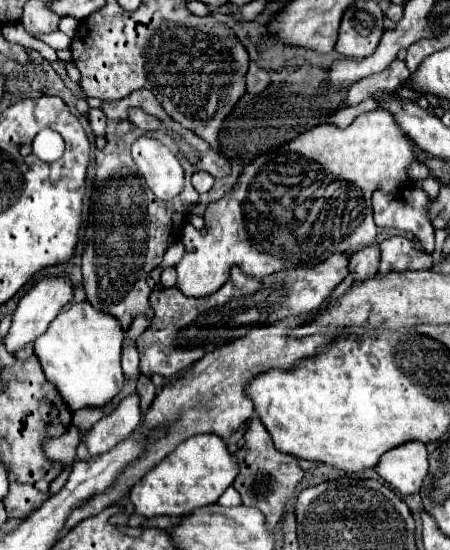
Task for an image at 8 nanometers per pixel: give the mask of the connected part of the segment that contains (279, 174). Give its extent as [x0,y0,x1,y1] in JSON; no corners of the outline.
[176,108,420,298]

